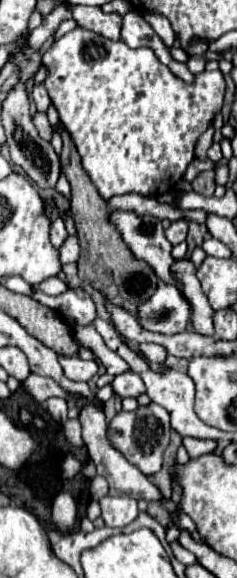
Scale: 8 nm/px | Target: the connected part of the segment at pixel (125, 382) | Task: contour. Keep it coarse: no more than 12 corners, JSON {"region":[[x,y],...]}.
{"region":[[136,372],[118,374],[112,384],[120,398],[136,398],[144,382]]}

